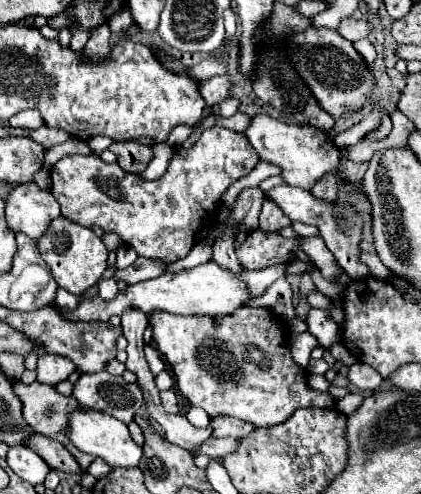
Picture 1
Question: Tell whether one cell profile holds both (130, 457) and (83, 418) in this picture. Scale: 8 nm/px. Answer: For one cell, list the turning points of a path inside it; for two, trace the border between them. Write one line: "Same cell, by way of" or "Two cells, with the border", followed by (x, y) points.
Same cell, by way of (124, 448), (118, 441)

